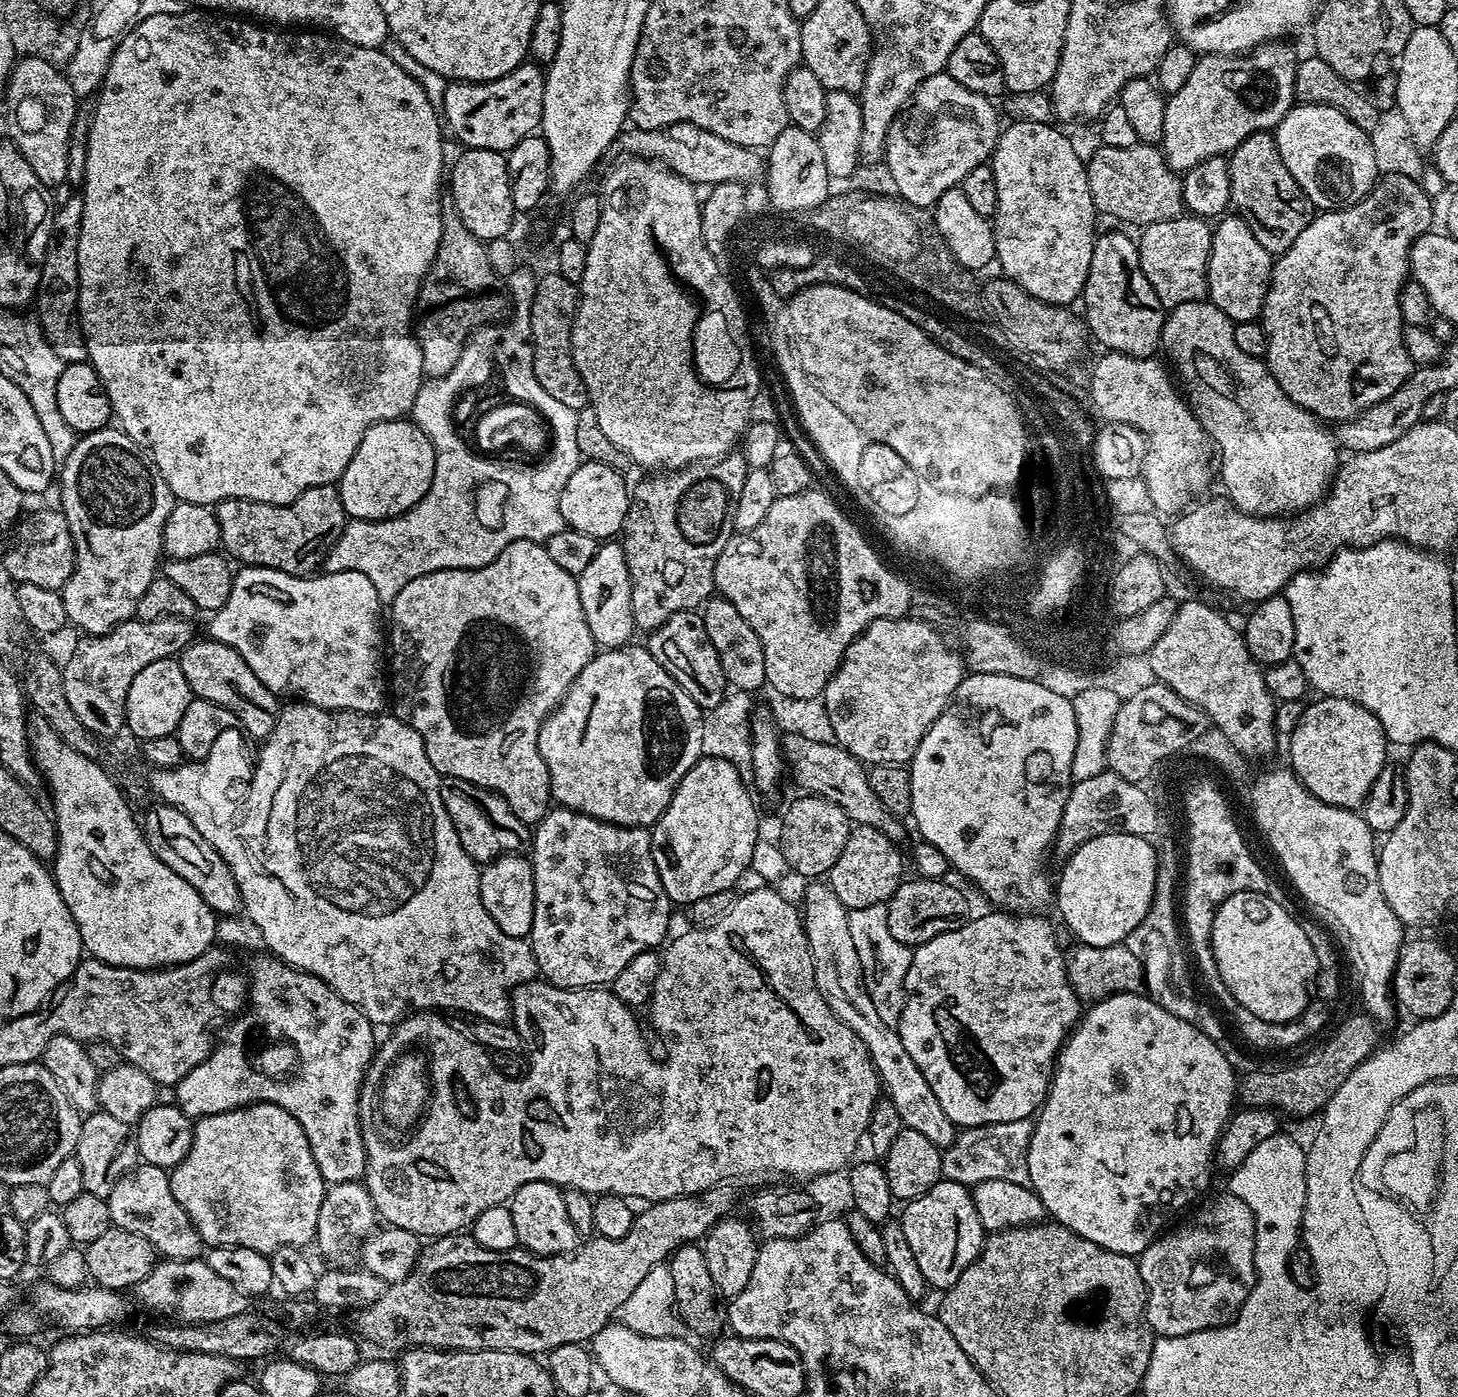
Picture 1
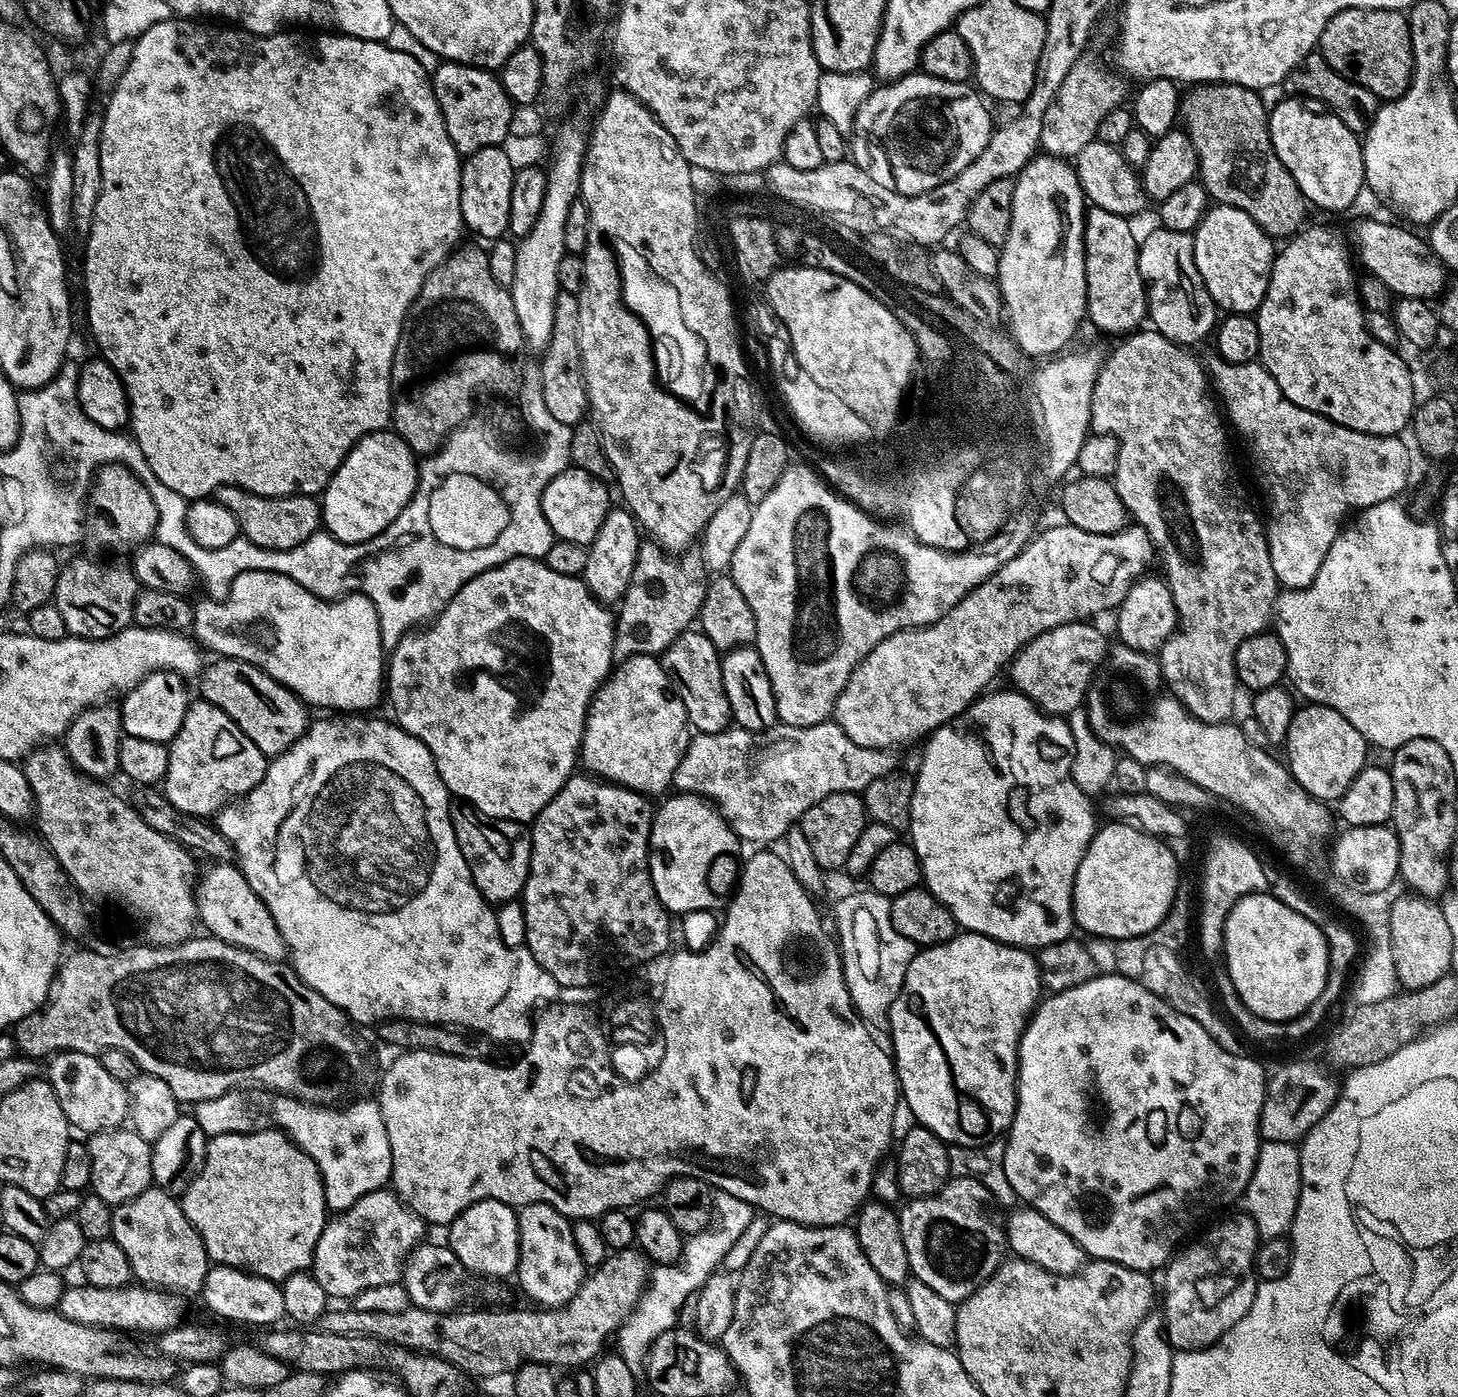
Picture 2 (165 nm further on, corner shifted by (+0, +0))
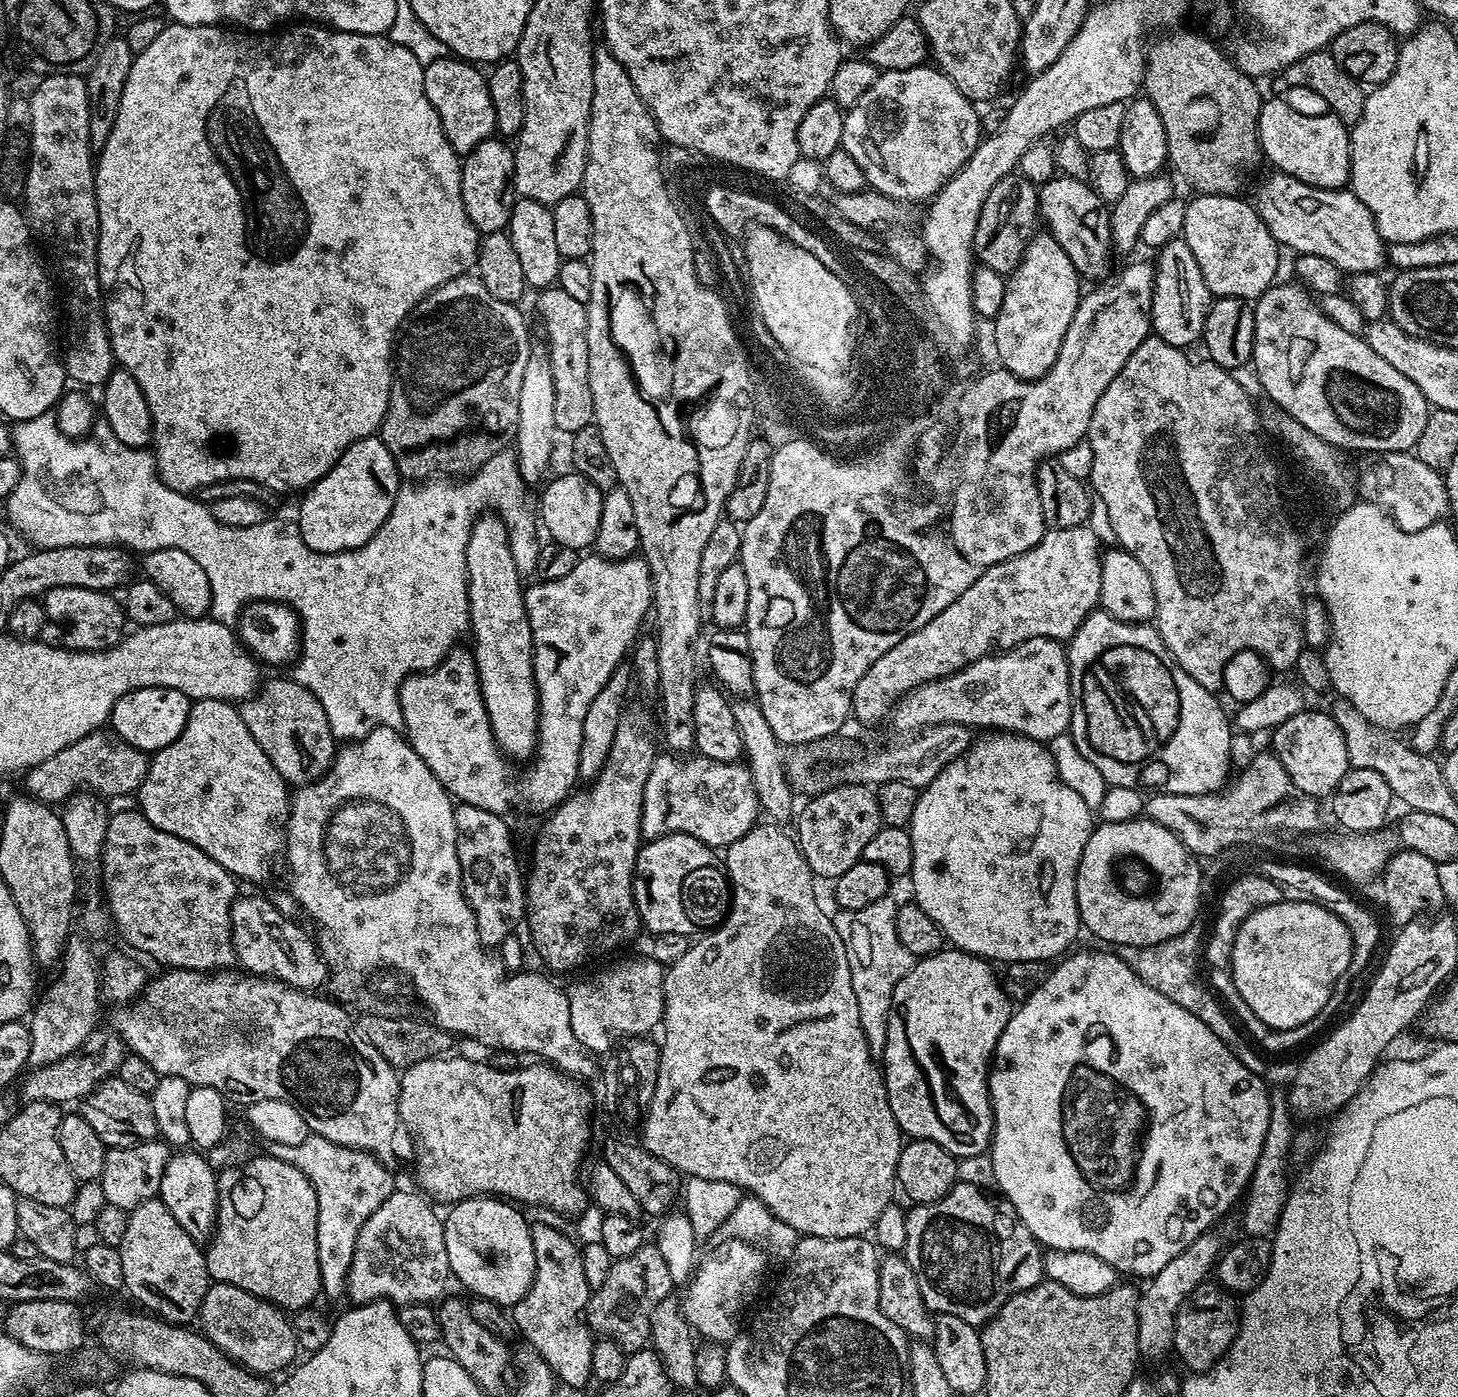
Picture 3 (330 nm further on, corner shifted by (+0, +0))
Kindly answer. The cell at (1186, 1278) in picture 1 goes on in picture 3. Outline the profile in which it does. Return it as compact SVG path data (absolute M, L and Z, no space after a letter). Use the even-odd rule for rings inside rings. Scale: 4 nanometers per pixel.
M1212 1286L1209 1292L1204 1291L1197 1291L1176 1316L1176 1329L1172 1343L1175 1355L1180 1355L1181 1362L1192 1374L1209 1371L1219 1360L1223 1360L1236 1340L1236 1331L1240 1328L1238 1304L1232 1301L1235 1299L1216 1286Z

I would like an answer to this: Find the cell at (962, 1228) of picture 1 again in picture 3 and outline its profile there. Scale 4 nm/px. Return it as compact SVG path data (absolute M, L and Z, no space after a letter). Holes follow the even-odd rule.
M958 1182L941 1200L909 1207L907 1214L906 1246L902 1255L918 1278L929 1313L954 1314L962 1322L983 1326L1002 1310L1011 1296L1030 1290L1045 1279L1041 1245L1022 1222L1018 1210L1003 1195L989 1194L978 1186Z

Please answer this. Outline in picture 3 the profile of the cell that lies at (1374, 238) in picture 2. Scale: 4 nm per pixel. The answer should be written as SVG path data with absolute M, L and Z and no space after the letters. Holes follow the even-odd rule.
M1273 171L1271 175L1261 182L1260 189L1256 192L1256 200L1254 199L1254 207L1277 245L1285 249L1293 248L1293 253L1296 254L1318 254L1318 258L1334 262L1334 266L1338 266L1345 274L1381 271L1380 267L1386 264L1386 241L1378 234L1368 207L1351 190L1312 188L1298 178L1284 175L1283 172Z

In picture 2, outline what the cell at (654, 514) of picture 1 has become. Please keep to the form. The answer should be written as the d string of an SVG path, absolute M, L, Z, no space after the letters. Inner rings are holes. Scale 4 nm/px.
M655 542L641 543L638 558L634 562L634 574L630 578L630 586L626 590L623 600L618 605L618 615L615 617L616 633L612 643L612 659L619 662L631 656L659 657L684 632L693 627L699 617L700 607L708 589L709 573L704 570L704 563L700 561L695 551L688 550L679 558L673 558Z

